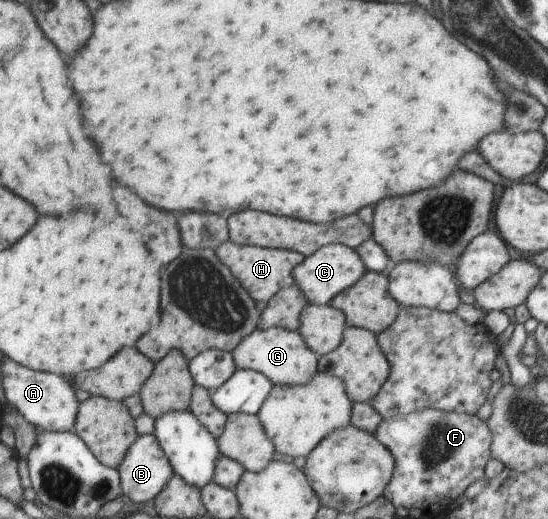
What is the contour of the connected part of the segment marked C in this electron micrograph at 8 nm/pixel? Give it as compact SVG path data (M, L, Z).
M330 243L318 247L317 251L302 259L302 262L293 268L293 282L301 289L310 304L328 305L333 296L352 287L364 275L364 265L355 248L340 243Z

